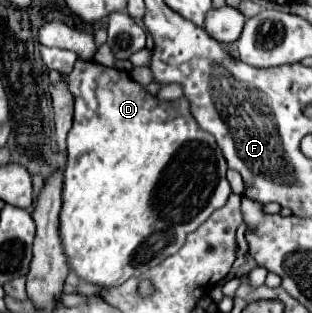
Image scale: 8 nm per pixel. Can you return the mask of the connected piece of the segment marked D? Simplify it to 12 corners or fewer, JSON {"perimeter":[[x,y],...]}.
{"perimeter":[[77,59],[61,241],[117,287],[231,195],[185,97]]}

